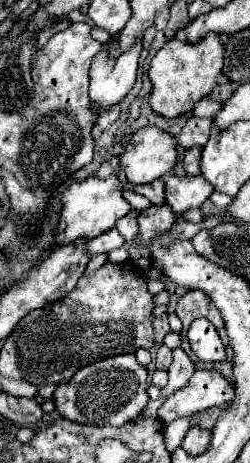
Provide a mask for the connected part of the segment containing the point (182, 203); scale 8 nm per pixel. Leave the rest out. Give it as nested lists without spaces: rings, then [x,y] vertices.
[[[168,178],[166,180],[166,204],[174,214],[184,214],[186,210],[198,208],[206,202],[206,198],[212,194],[212,186],[202,178]]]

